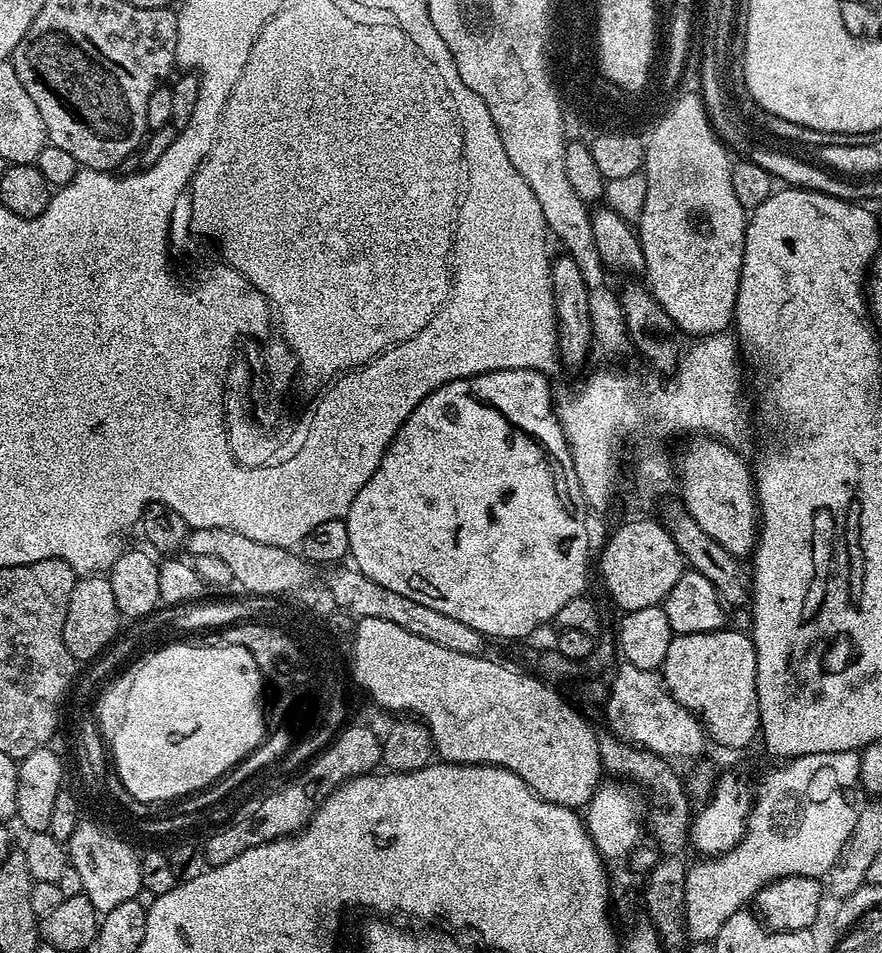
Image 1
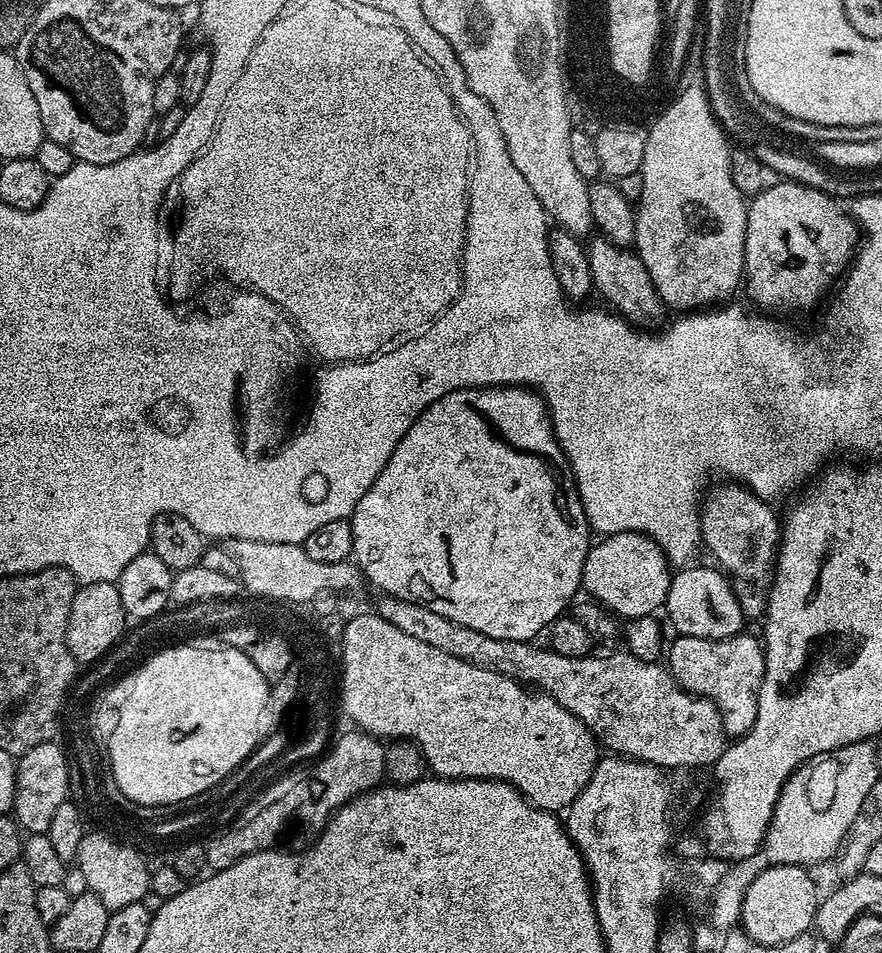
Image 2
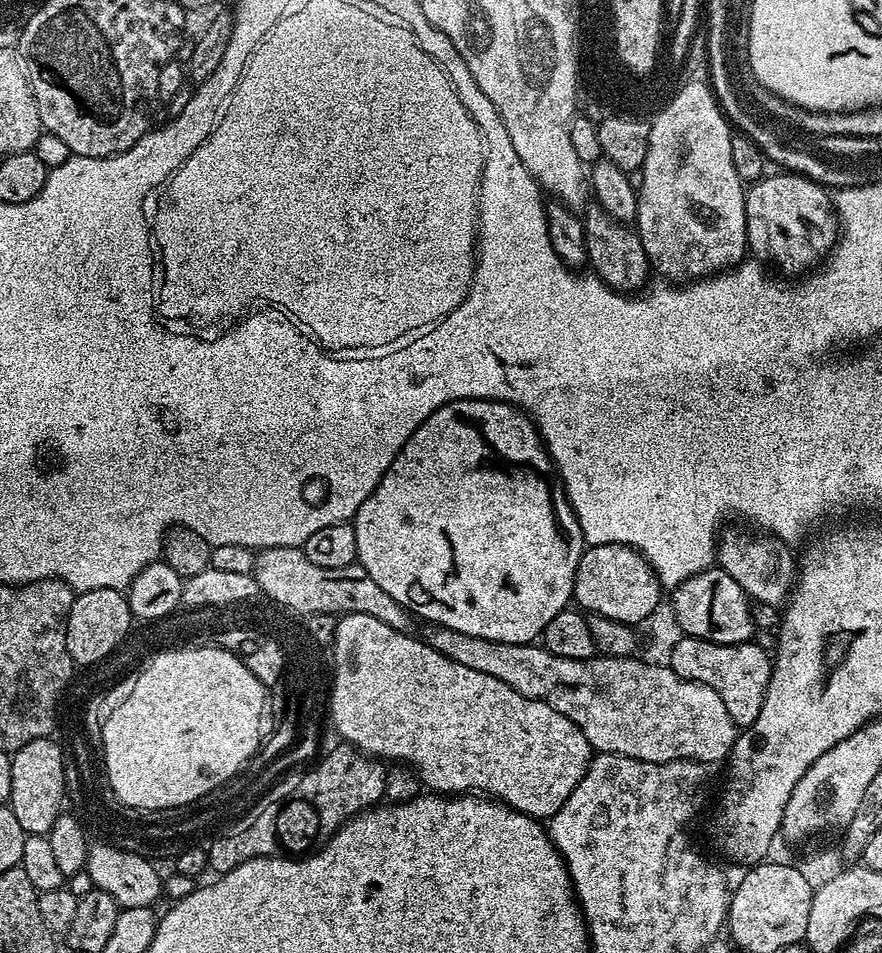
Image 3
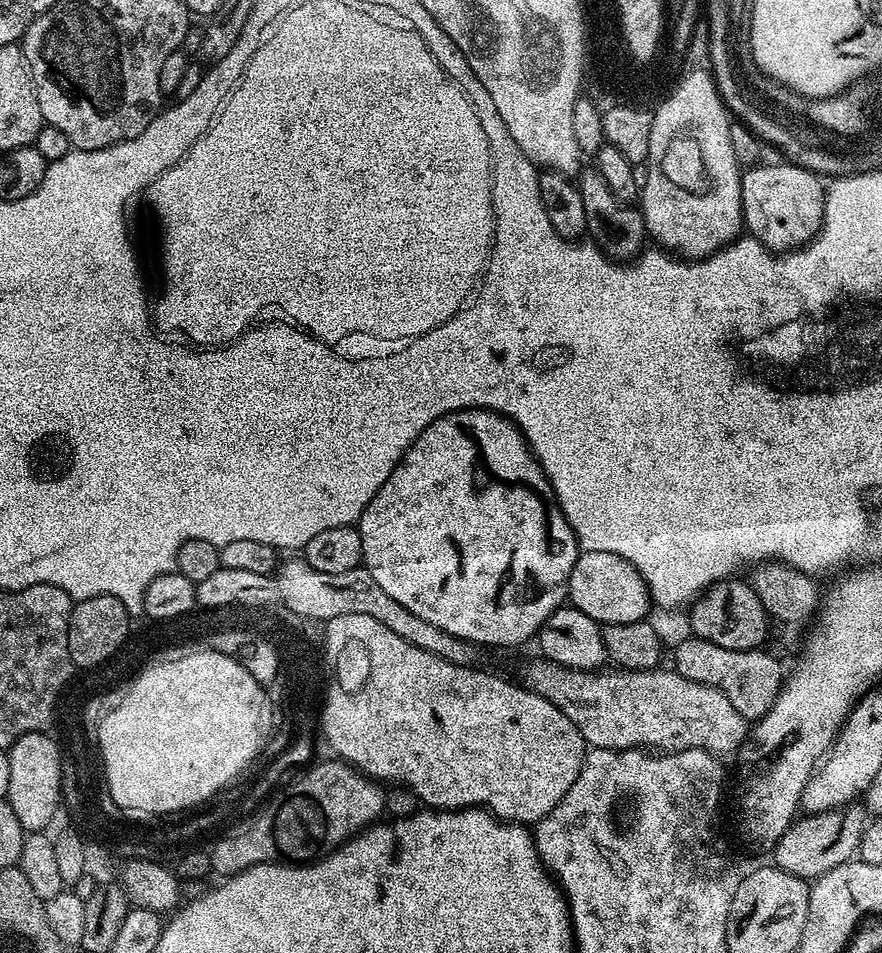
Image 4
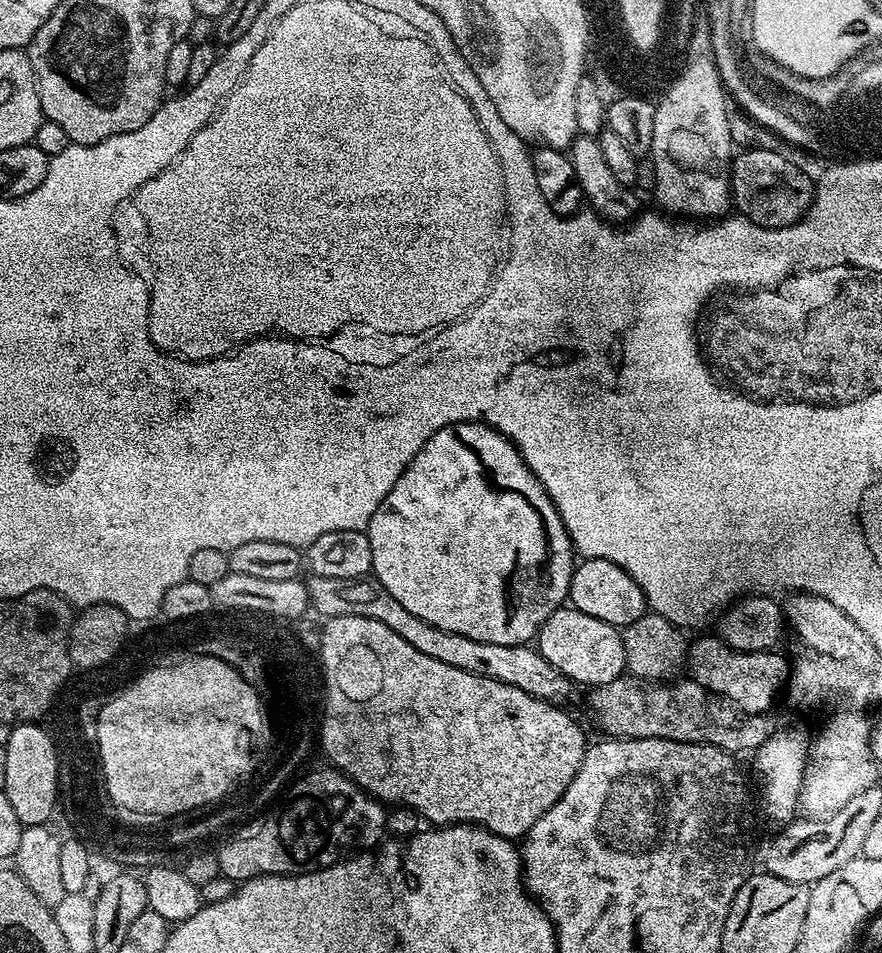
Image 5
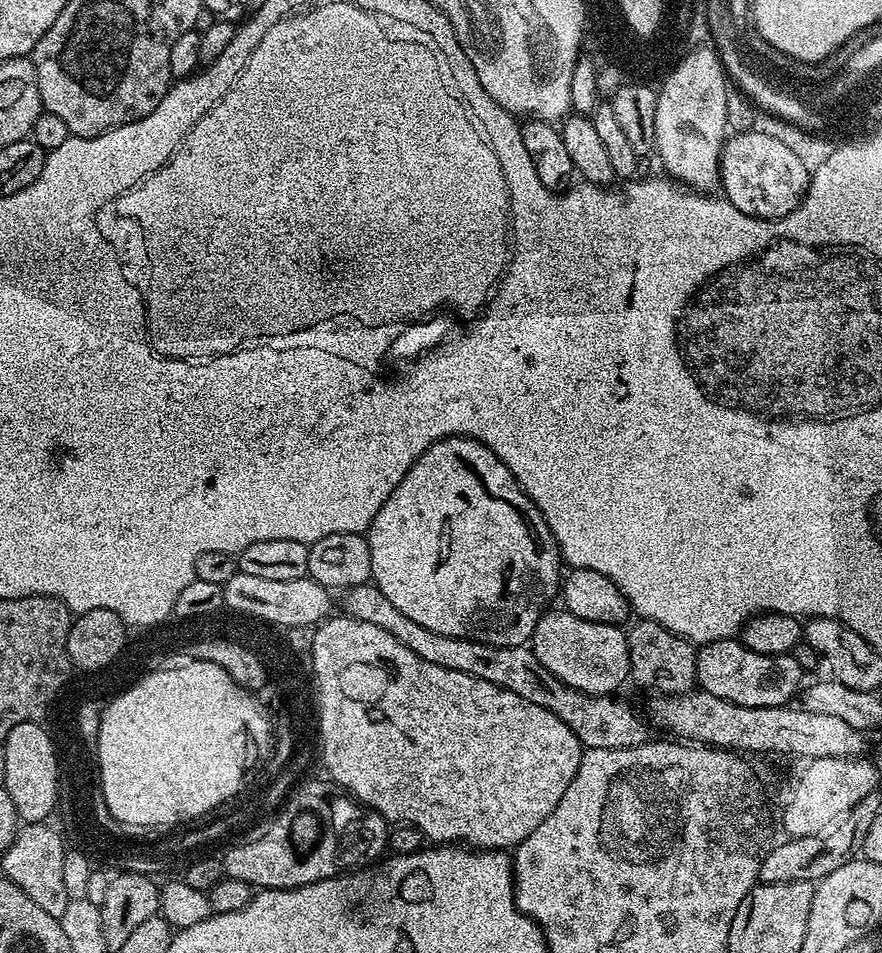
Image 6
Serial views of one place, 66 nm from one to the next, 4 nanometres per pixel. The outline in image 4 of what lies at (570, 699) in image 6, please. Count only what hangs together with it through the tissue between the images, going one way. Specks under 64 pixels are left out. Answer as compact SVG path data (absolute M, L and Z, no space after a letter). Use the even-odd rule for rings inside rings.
M303 558L288 560L279 565L275 573L276 591L283 604L294 611L300 618L308 622L327 622L342 614L370 614L370 618L378 618L382 626L394 630L398 638L406 638L410 646L418 646L418 650L426 650L430 654L438 654L446 658L446 662L454 662L458 666L472 666L477 663L481 649L469 640L458 638L454 634L446 634L434 622L426 622L426 618L418 618L402 606L402 602L394 602L378 582L361 566L354 570L345 570L343 574L325 574L323 570L314 570Z

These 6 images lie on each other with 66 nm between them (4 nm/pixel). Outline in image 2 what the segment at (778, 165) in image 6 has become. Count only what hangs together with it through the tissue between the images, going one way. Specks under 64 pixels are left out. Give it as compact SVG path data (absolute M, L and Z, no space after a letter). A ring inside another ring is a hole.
M782 182L751 197L744 270L748 296L757 304L753 304L757 309L784 314L780 312L812 308L820 295L845 275L862 232L855 219L836 204L839 203L824 192L795 182Z

